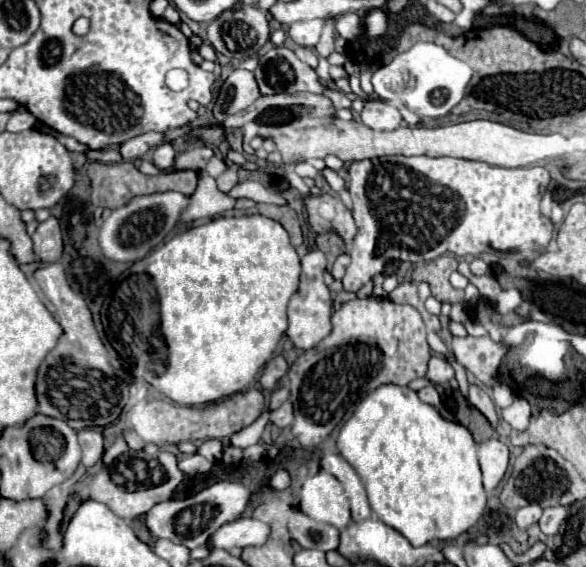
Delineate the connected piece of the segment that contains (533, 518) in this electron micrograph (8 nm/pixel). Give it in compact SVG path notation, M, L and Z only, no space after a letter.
M529 505L529 507L521 507L521 509L517 509L517 525L519 525L521 529L531 527L533 523L539 521L541 511L543 511L543 509L541 509L539 505Z

